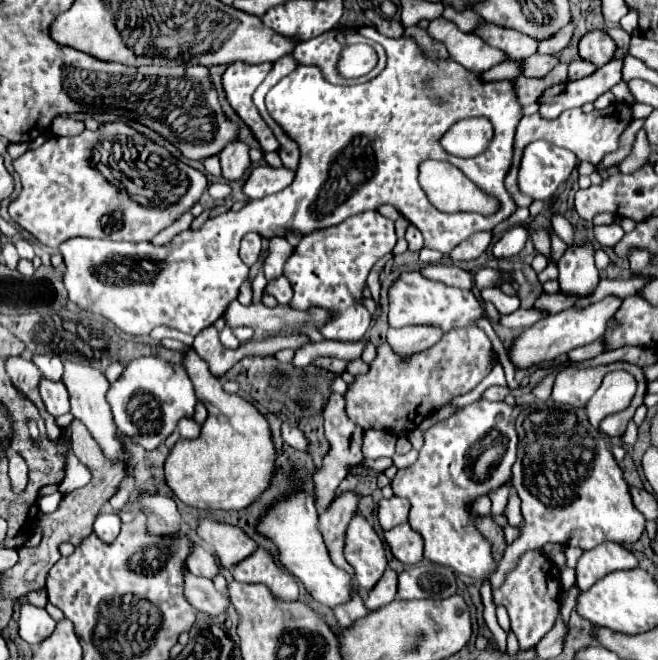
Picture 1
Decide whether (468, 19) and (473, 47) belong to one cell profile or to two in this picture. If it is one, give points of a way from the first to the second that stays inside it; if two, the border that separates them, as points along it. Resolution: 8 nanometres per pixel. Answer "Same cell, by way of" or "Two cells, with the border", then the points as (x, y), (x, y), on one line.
Two cells, with the border (442, 17), (456, 24), (457, 28), (465, 32), (465, 34), (472, 33)

